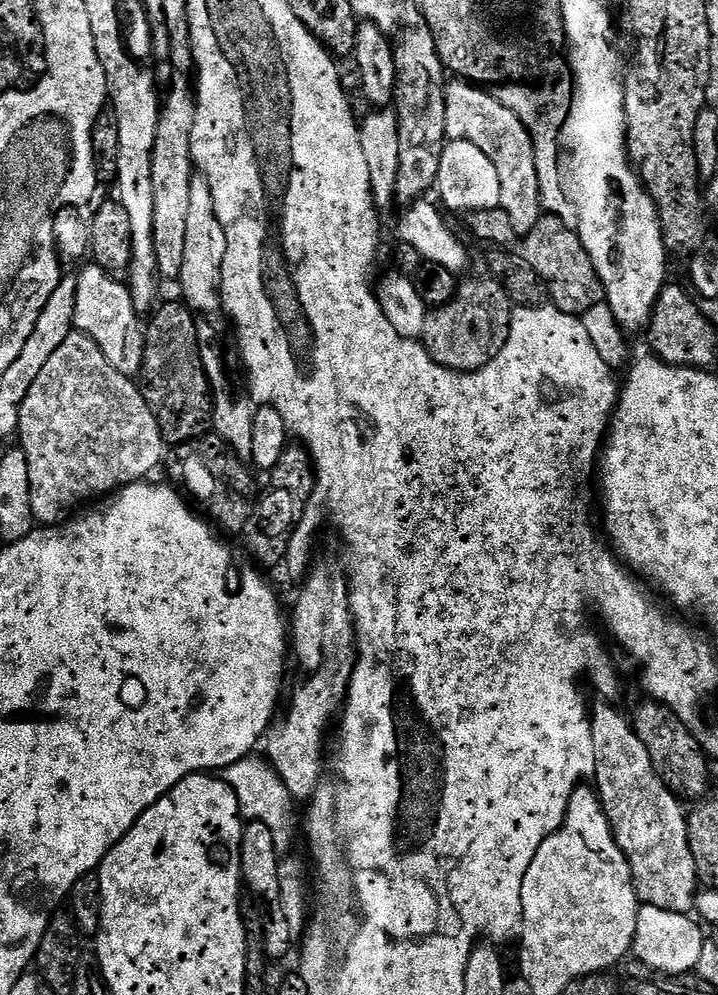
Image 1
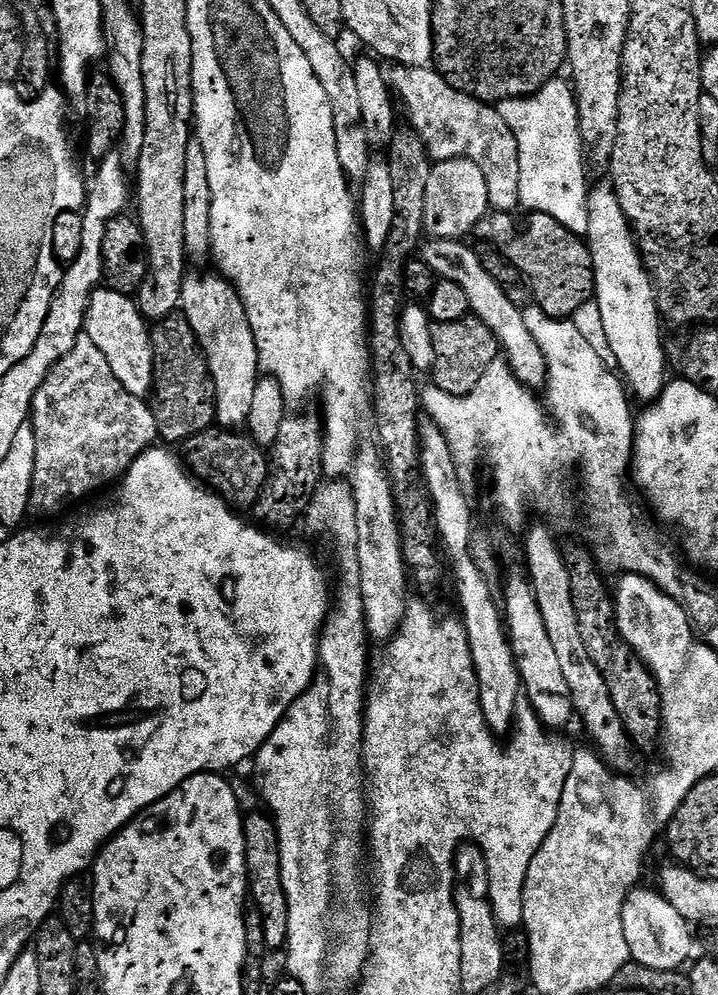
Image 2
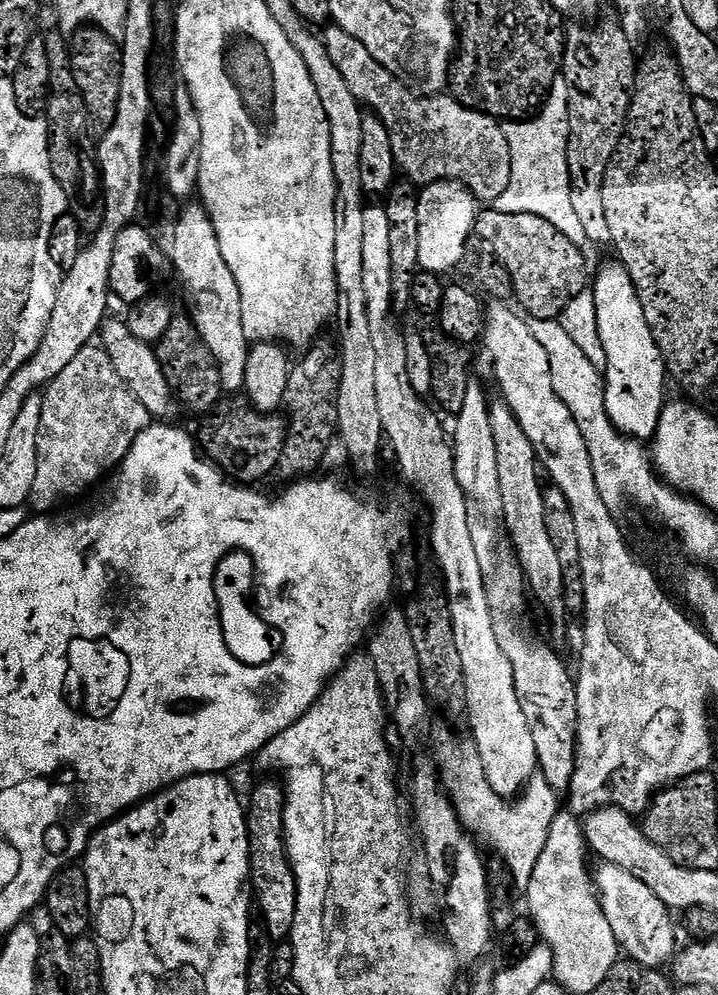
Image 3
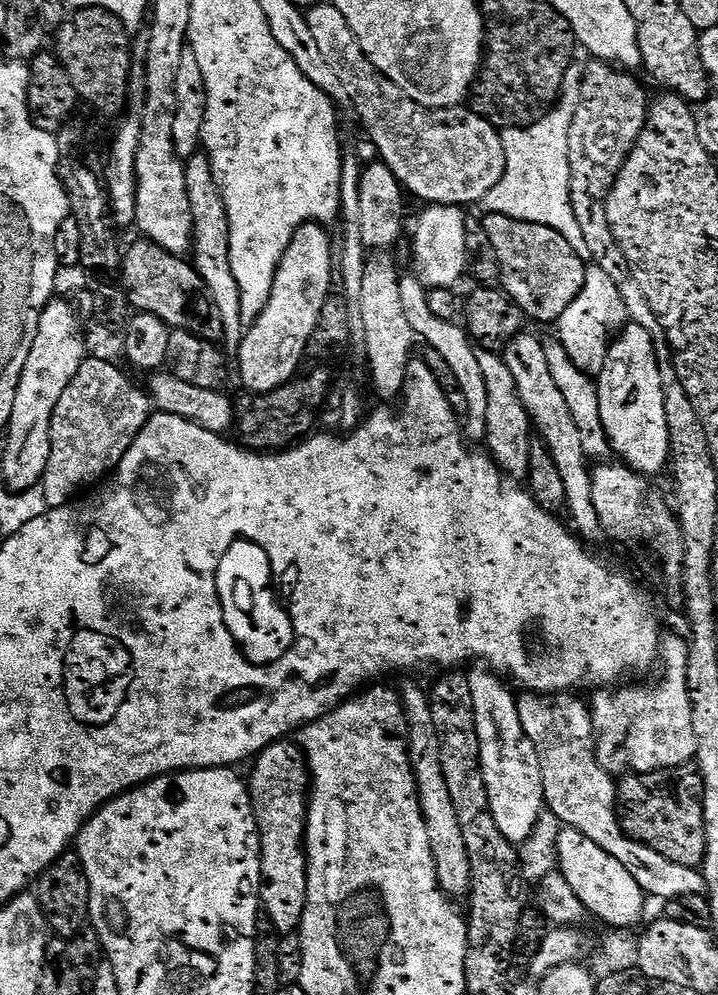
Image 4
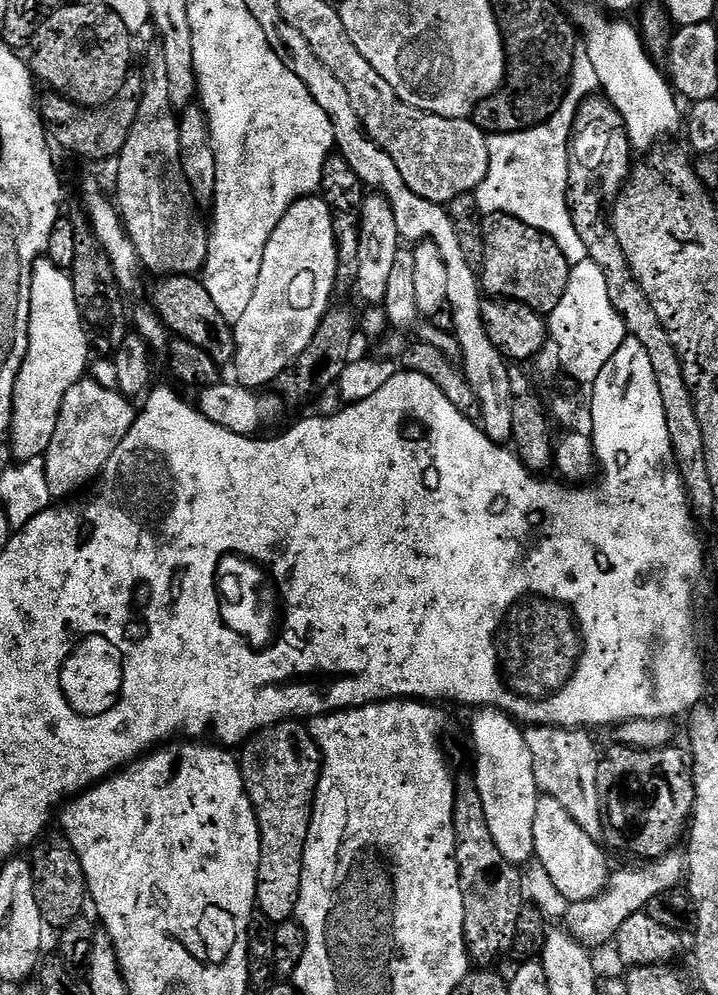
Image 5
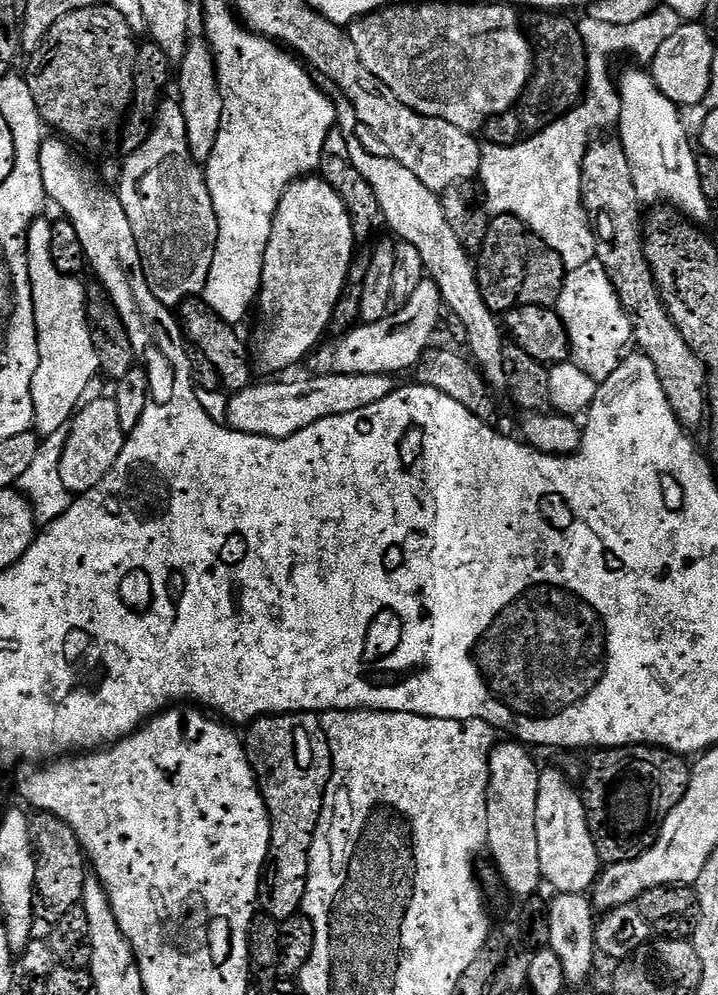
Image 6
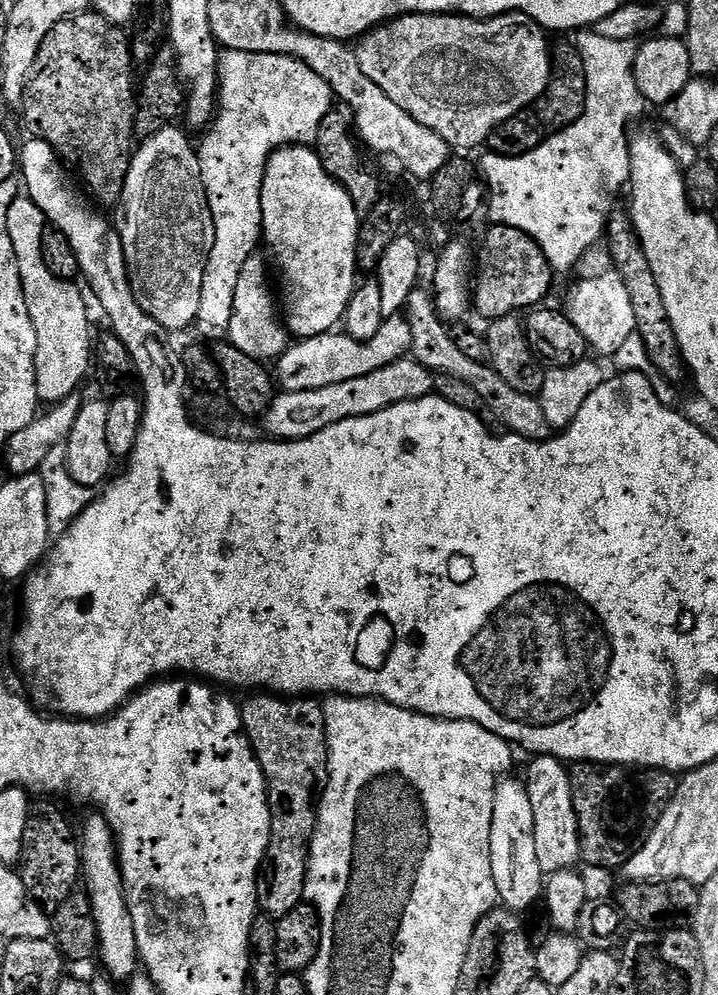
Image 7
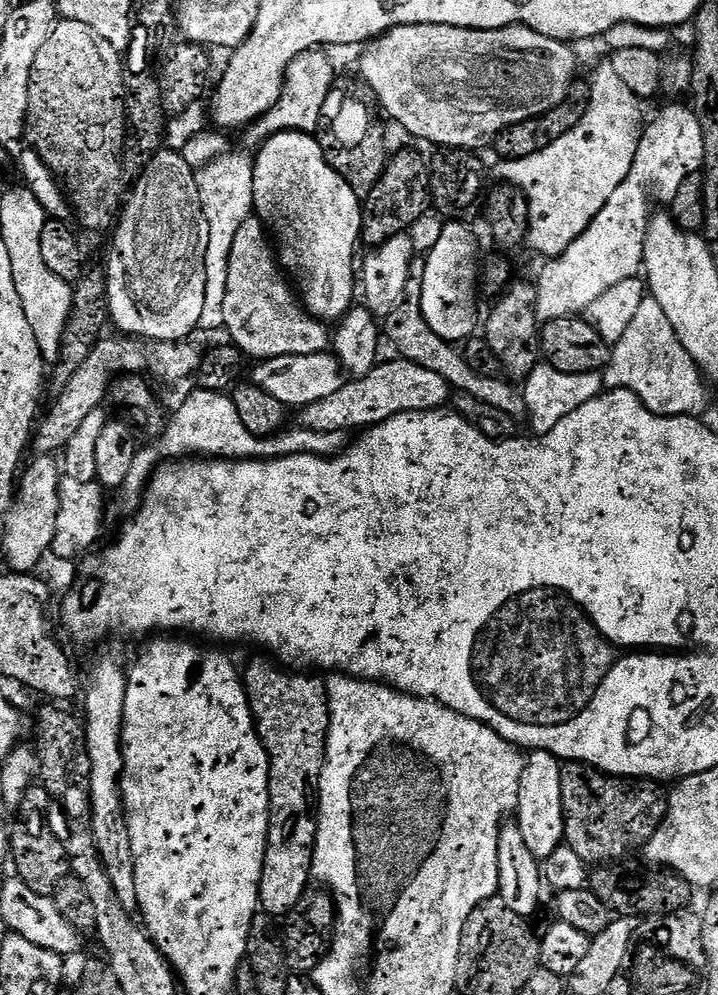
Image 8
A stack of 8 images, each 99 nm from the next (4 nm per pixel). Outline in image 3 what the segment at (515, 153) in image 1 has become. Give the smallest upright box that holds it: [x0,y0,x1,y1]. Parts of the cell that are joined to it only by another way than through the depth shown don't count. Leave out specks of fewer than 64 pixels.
[322,26,512,202]

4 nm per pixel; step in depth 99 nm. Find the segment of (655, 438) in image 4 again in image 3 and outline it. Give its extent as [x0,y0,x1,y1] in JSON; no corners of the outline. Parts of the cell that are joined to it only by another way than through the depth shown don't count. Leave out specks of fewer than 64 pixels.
[594,262,666,442]

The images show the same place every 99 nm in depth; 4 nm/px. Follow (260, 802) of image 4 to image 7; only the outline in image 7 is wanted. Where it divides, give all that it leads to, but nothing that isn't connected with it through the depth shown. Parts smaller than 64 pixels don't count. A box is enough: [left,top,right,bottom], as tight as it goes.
[242,694,328,918]

